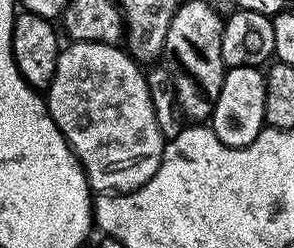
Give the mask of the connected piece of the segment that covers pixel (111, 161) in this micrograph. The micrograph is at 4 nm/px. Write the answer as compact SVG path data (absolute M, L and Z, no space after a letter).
M70 42L57 59L47 102L94 192L137 191L155 177L167 140L157 124L146 72L128 50L111 43Z

